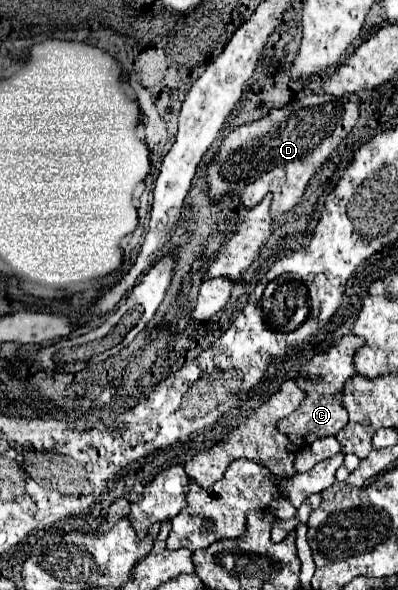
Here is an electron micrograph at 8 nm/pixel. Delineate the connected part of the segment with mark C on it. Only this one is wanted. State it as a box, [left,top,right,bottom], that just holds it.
[279,334,365,446]

